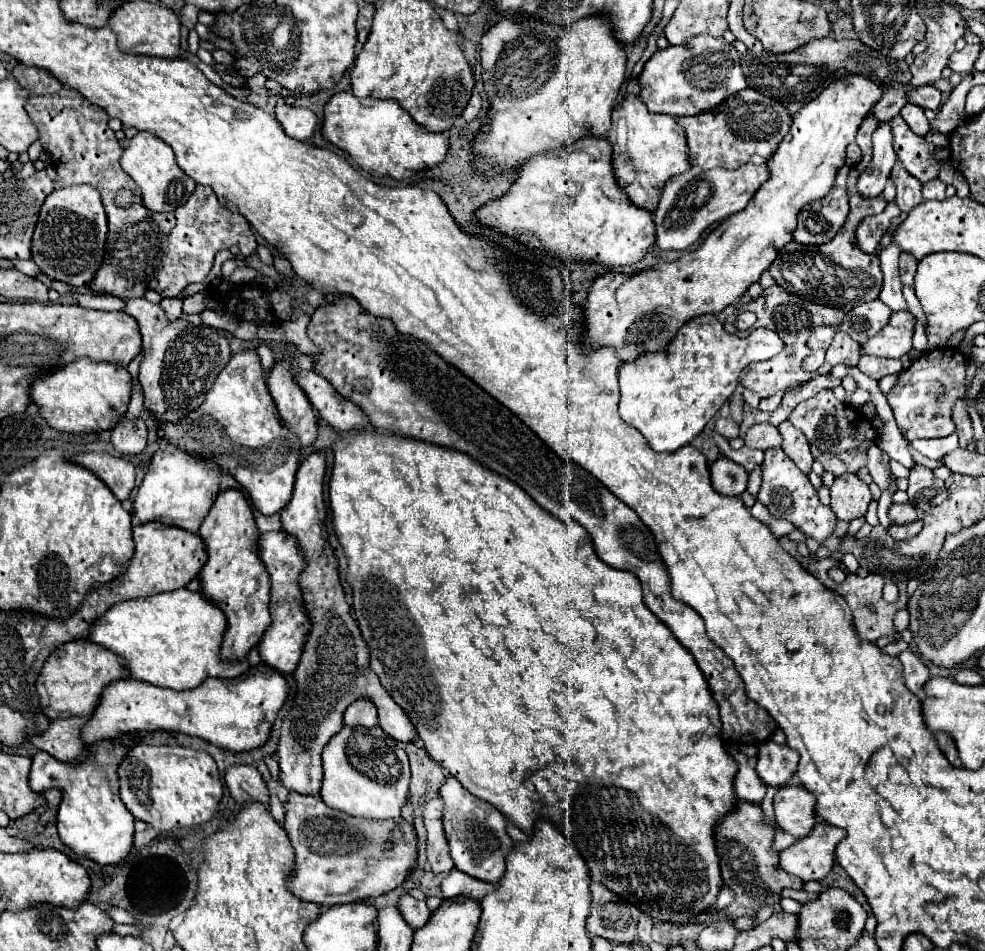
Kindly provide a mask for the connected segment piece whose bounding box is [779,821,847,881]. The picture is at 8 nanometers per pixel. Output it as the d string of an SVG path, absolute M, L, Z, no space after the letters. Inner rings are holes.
M821 821L807 837L779 853L779 865L803 881L819 881L831 873L835 865L835 847L845 835L845 829Z

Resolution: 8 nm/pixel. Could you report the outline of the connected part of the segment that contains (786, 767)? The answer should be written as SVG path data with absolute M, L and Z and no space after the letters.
M765 741L759 747L757 773L769 787L783 787L789 781L789 777L795 773L797 763L799 763L799 753L787 745Z

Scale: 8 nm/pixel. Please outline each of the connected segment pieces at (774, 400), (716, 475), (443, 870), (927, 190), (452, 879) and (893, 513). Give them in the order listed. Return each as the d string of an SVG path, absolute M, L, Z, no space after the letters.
M797 383L797 385L793 385L793 387L789 387L789 389L785 389L785 391L781 391L781 393L777 393L777 395L773 395L773 397L767 397L767 399L761 399L761 403L759 403L759 409L761 411L773 411L777 405L779 405L779 401L781 401L781 397L787 393L787 391L793 391L793 389L797 389L797 387L801 387L803 383Z
M721 455L711 465L711 483L717 489L717 493L739 497L747 489L747 471Z
M435 819L435 821L425 821L427 827L427 861L431 865L431 871L435 875L447 875L455 863L449 857L449 845L443 833L443 821Z
M935 179L935 181L929 181L923 185L923 199L925 201L943 201L945 199L945 183L941 179Z
M453 869L441 885L441 891L445 895L445 899L453 899L459 895L465 895L469 899L477 899L481 901L487 893L491 893L493 889L497 889L497 883L487 883L487 881L479 881L459 869Z
M903 503L903 505L891 505L889 509L889 519L891 523L897 523L897 525L907 525L907 523L913 523L917 521L917 511L911 503Z

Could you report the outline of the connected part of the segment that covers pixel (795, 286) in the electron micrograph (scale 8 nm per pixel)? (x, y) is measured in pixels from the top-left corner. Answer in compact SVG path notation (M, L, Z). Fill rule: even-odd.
M867 117L859 131L857 131L857 145L863 151L863 159L859 165L855 165L849 171L849 179L847 179L847 193L849 193L849 221L845 223L845 229L841 229L841 233L837 233L837 237L825 245L819 245L815 249L807 249L795 241L791 241L789 245L785 245L785 249L779 251L777 261L773 261L773 265L769 267L771 277L775 279L777 285L781 285L785 291L795 293L799 297L805 297L813 303L825 303L831 307L837 307L841 311L851 311L855 305L865 303L865 301L875 301L879 297L881 285L883 285L883 273L877 261L877 255L867 255L859 249L857 241L855 241L855 229L857 223L861 219L865 219L867 215L877 215L881 213L881 209L885 209L885 201L883 197L875 197L873 201L857 197L857 177L859 177L859 169L865 169L871 161L871 153L873 153L873 145L871 145L871 135L873 135L873 117Z

